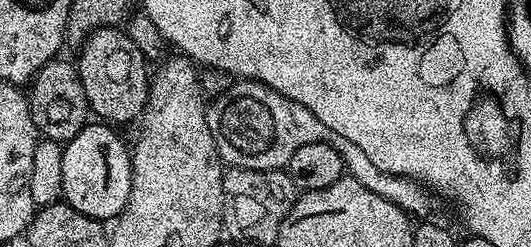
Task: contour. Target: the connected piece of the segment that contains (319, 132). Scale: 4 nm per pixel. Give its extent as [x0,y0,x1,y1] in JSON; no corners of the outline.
[205,80,435,220]

